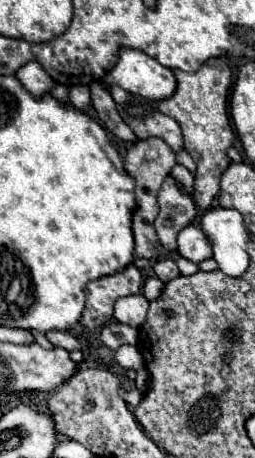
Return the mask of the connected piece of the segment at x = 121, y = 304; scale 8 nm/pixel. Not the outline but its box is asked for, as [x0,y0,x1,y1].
[115,293,149,327]

